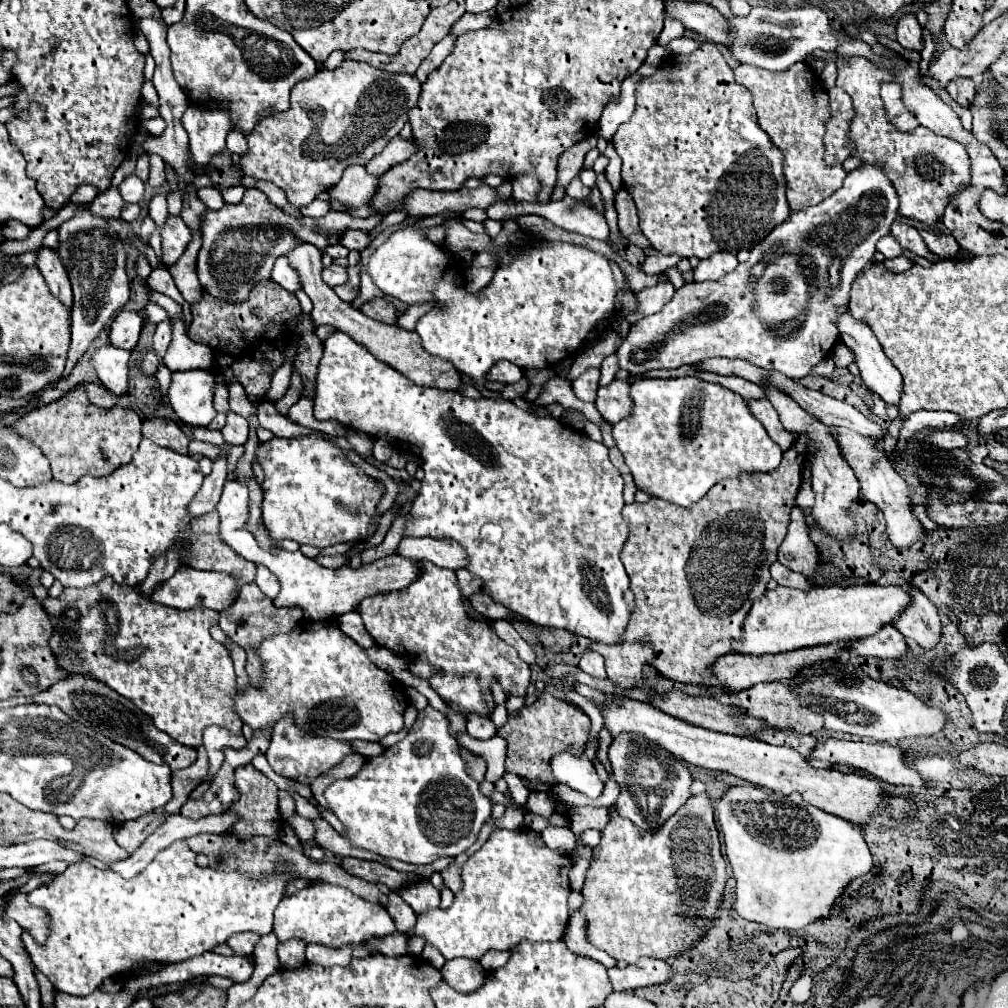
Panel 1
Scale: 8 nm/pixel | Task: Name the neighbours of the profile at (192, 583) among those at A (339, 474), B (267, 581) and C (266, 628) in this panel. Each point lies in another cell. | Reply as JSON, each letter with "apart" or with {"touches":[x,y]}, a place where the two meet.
{"A":"apart","B":"apart","C":{"touches":[233,602]}}

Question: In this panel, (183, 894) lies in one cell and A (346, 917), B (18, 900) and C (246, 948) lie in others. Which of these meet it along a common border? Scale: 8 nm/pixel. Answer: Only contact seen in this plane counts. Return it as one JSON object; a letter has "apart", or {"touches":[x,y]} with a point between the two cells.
{"A":{"touches":[274,911]},"B":{"touches":[49,922]},"C":{"touches":[243,931]}}

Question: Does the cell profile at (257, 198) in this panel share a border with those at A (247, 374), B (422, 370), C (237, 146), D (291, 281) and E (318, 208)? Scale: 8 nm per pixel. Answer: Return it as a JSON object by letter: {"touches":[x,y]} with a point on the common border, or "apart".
{"A":{"touches":[233,301]},"B":{"touches":[305,242]},"C":"apart","D":{"touches":[274,263]},"E":{"touches":[317,216]}}

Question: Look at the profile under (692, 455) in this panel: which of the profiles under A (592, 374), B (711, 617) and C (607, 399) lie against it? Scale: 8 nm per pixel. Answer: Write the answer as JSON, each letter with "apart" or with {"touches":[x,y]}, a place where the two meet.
{"A":"apart","B":{"touches":[719,482]},"C":{"touches":[632,406]}}

